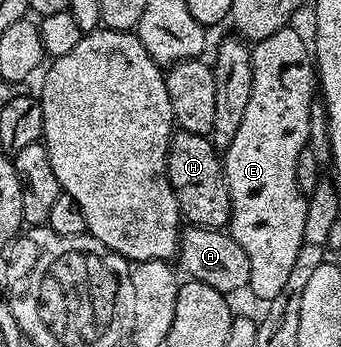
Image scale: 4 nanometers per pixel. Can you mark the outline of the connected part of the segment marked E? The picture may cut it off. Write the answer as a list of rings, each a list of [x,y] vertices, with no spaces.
[[[288,25],[277,29],[269,37],[251,47],[253,73],[253,94],[249,97],[249,106],[245,109],[245,118],[237,128],[237,137],[225,148],[222,156],[223,178],[231,198],[231,217],[229,234],[245,249],[251,266],[249,291],[259,299],[270,301],[285,289],[289,273],[293,270],[293,261],[301,249],[305,237],[305,213],[308,196],[297,185],[297,165],[299,154],[307,147],[309,138],[309,113],[313,102],[311,90],[317,87],[317,72],[313,66],[313,51],[307,43]]]

